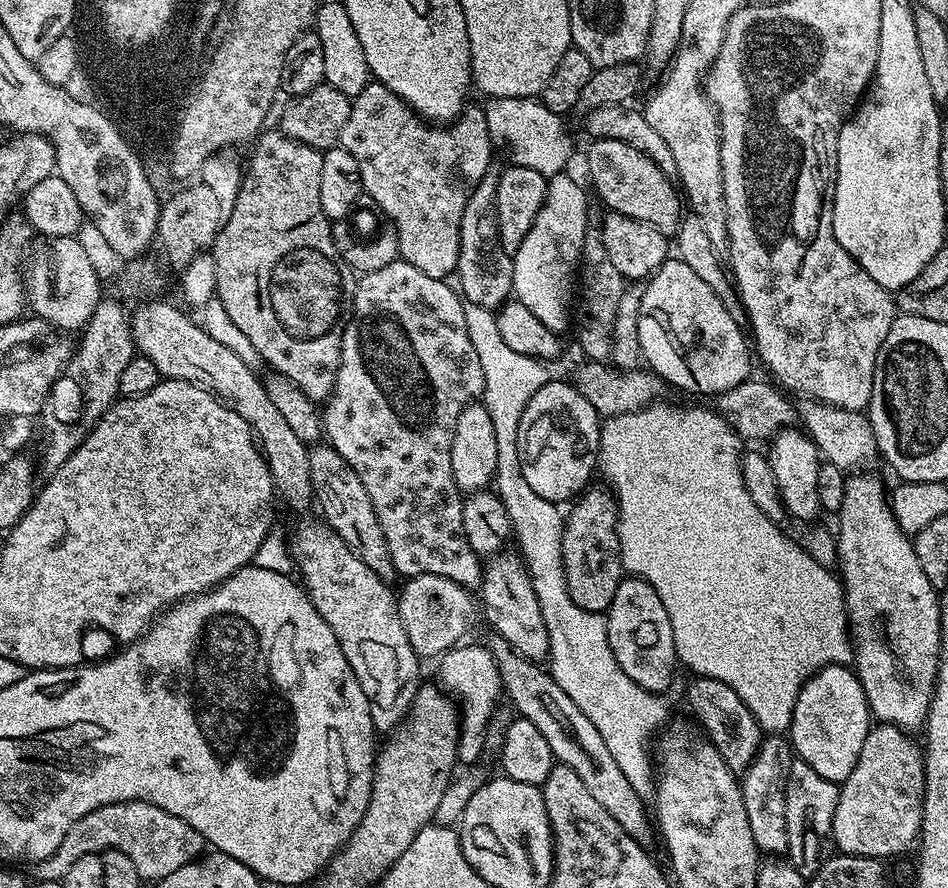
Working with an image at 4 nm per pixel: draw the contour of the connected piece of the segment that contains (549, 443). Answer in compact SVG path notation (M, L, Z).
M549 379L548 383L530 398L526 410L522 414L522 422L518 422L518 462L522 466L522 474L530 490L538 494L538 498L549 500L551 504L563 505L564 500L571 501L577 494L589 487L588 479L598 468L600 455L600 425L602 417L573 387L571 383Z

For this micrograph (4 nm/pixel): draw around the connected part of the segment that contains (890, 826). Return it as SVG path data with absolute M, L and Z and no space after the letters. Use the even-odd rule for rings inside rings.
M877 723L869 727L866 742L862 742L862 754L858 754L858 762L854 770L850 770L850 778L839 785L840 797L834 810L832 843L843 855L889 858L917 843L924 801L924 749L908 736L911 735L905 729L893 724Z

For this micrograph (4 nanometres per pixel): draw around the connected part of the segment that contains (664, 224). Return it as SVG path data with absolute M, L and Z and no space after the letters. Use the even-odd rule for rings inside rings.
M592 140L589 145L588 176L605 209L626 214L626 218L638 218L638 222L654 226L662 235L675 237L682 219L682 196L669 173L663 172L642 150L634 150L634 146L626 146L621 140Z

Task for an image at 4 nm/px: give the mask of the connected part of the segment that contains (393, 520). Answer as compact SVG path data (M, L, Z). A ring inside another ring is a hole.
M396 259L390 266L382 266L382 270L363 273L355 281L354 291L350 296L350 319L344 325L342 342L340 343L340 365L336 371L334 390L322 408L322 432L327 443L350 462L354 474L358 474L362 486L366 486L366 494L370 494L370 502L374 506L374 514L378 514L378 526L382 526L382 534L386 534L386 546L390 546L392 567L401 577L421 576L422 574L438 574L442 578L450 578L469 590L479 589L480 579L484 576L481 557L466 542L466 526L462 526L462 506L464 496L454 482L454 474L450 470L450 446L454 438L454 426L458 422L458 414L466 404L471 404L483 393L484 375L482 362L478 362L478 354L474 351L474 342L470 342L470 333L466 331L466 314L464 300L455 287L451 288L448 280L429 278L422 274L418 266L410 266L410 262Z

